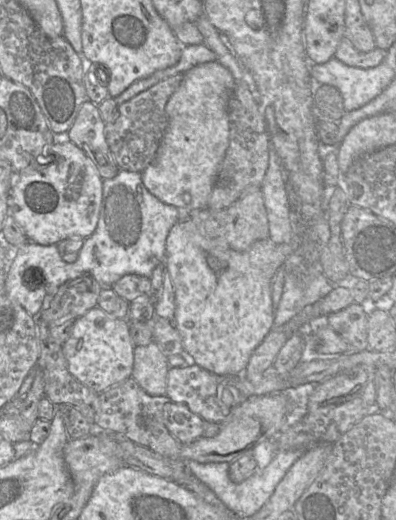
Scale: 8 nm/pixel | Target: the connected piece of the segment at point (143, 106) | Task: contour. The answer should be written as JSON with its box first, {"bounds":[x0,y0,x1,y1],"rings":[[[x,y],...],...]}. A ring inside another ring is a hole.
{"bounds":[104,73,182,173],"rings":[[[181,73],[166,78],[118,106],[119,116],[113,123],[105,125],[104,134],[119,169],[141,173],[153,162],[168,125],[166,104],[182,79]]]}

